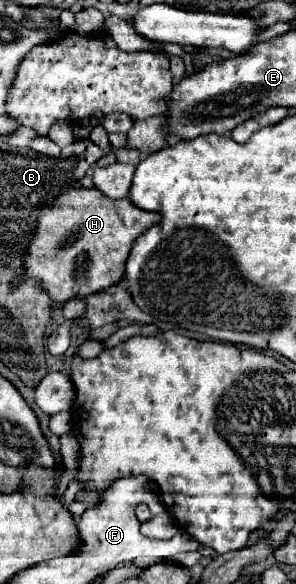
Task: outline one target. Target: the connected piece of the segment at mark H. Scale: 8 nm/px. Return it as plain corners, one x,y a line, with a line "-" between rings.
96,187
70,189
40,213
36,237
28,247
30,257
24,263
26,273
42,281
52,301
88,297
124,279
124,265
134,241
160,219
160,213
136,209
128,197
110,199

